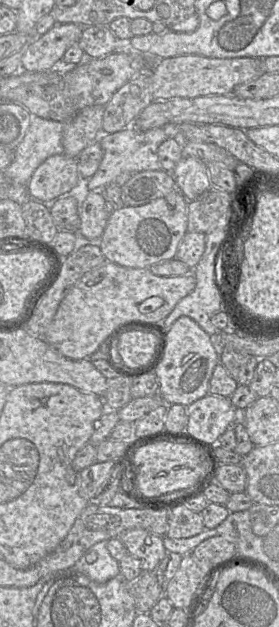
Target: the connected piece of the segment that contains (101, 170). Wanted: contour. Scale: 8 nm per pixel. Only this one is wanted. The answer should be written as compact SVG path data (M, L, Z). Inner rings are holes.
M168 124L146 131L128 127L116 133L102 134L98 141L103 150L103 158L97 172L88 180L88 190L103 190L110 183L114 183L117 176L124 172L134 174L142 171L162 170L157 154L158 148L165 140L178 136L178 134L179 125L176 124Z

